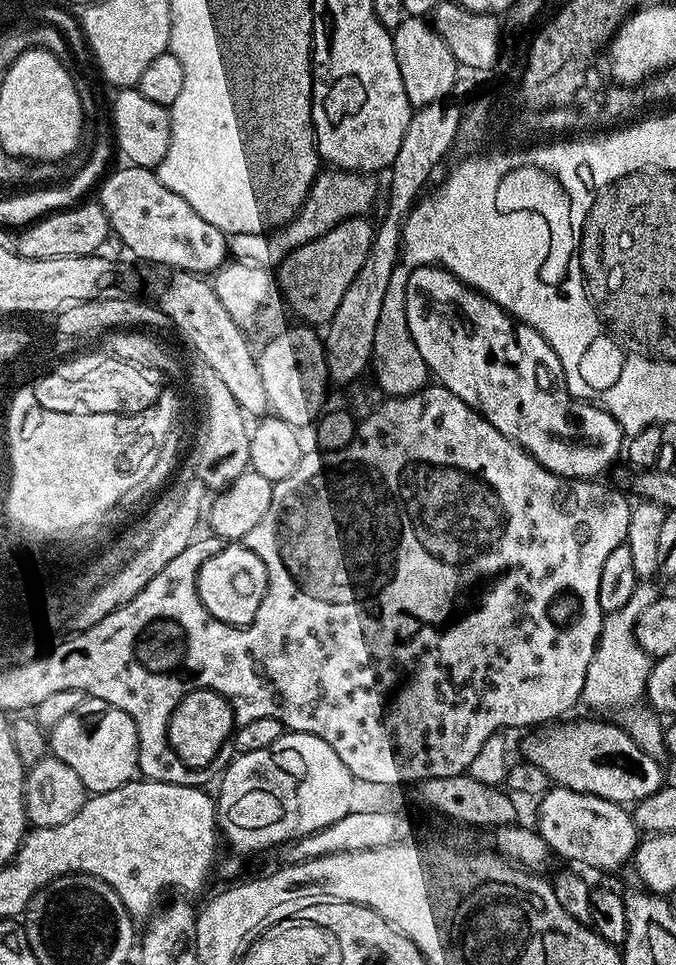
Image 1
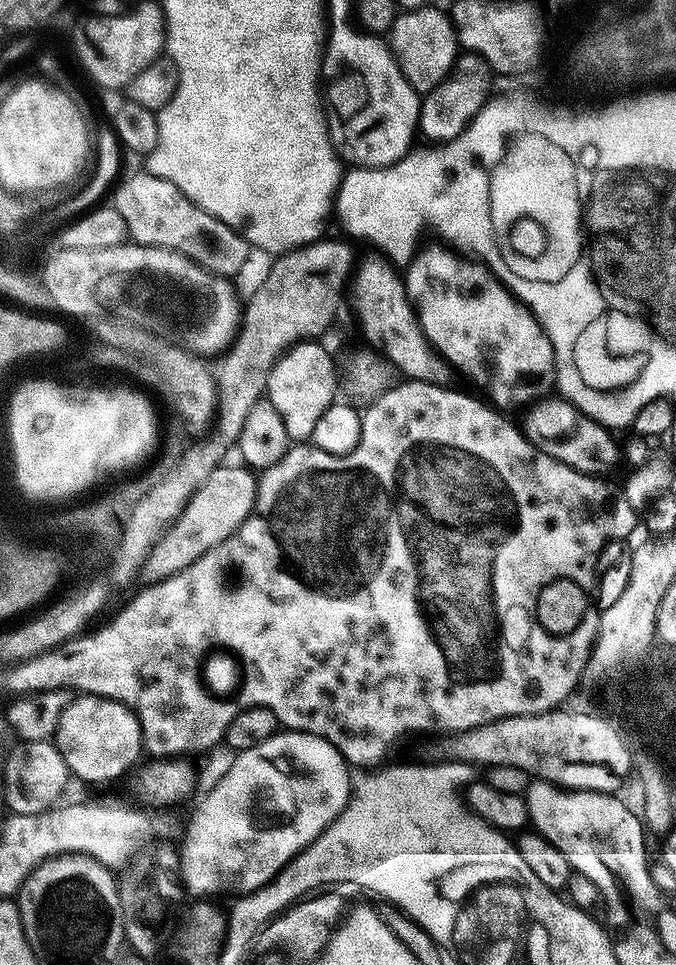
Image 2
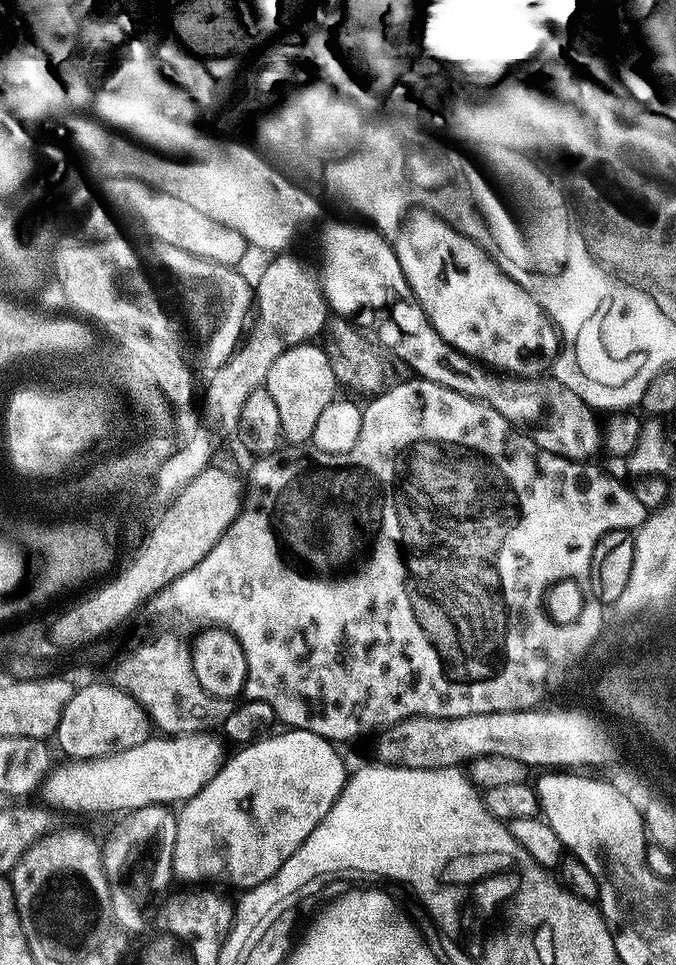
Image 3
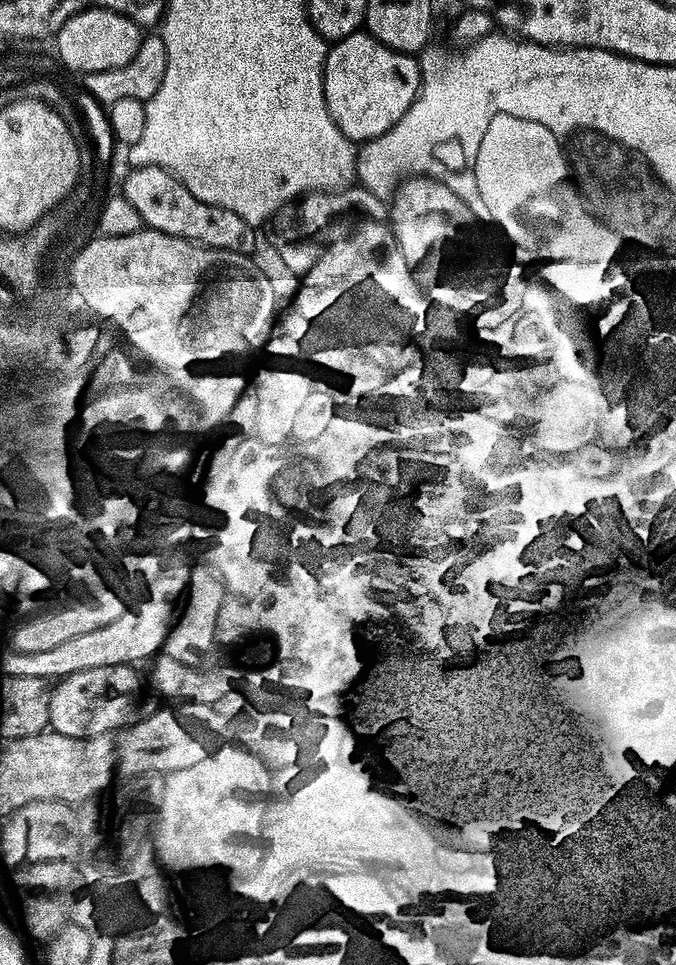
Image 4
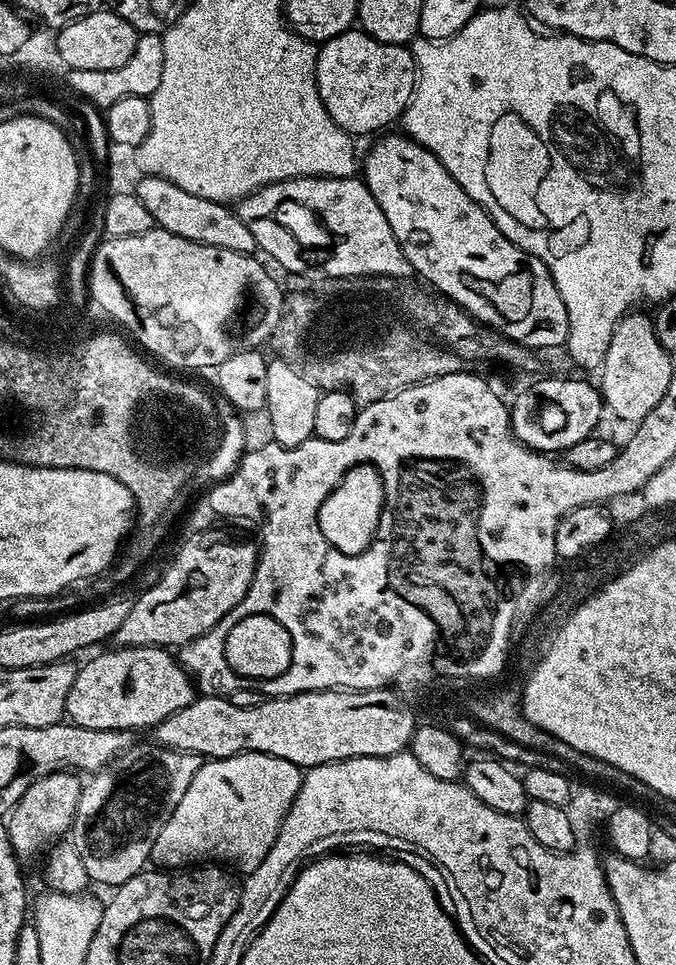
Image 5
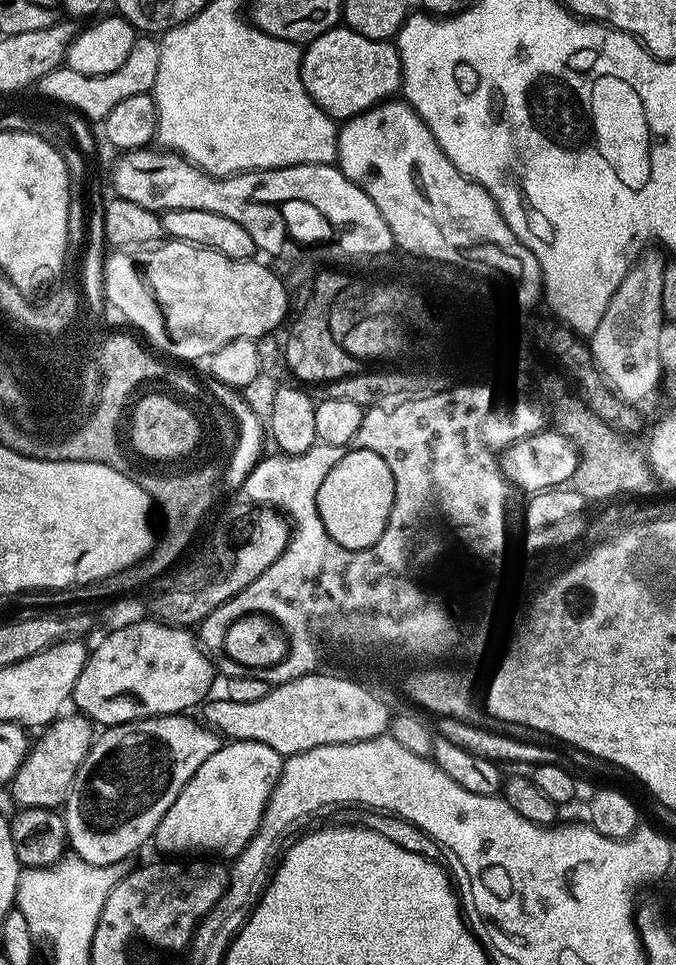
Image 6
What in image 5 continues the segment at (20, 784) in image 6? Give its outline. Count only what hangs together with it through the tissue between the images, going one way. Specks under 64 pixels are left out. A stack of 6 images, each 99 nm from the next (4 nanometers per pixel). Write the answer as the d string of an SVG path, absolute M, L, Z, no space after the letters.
M61 770L44 775L27 788L6 818L8 837L18 860L27 862L44 846L59 841L71 829L74 814L81 805L81 777L74 772Z

